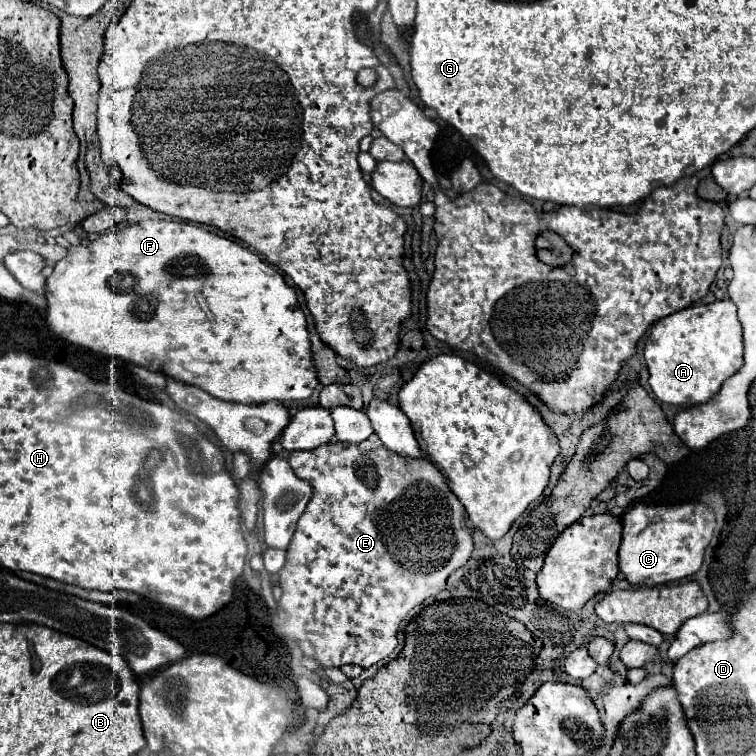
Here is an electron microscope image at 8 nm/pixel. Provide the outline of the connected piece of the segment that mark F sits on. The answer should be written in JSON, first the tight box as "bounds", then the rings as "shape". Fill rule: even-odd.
{"bounds":[46,219,318,403],"shape":[[[144,219],[140,223],[124,227],[120,231],[102,235],[88,245],[70,247],[68,255],[54,265],[52,275],[46,279],[46,299],[48,299],[48,309],[46,309],[48,325],[52,327],[52,331],[56,335],[64,337],[66,341],[92,349],[104,356],[124,359],[132,365],[140,365],[150,371],[158,371],[166,377],[182,381],[186,385],[196,385],[202,391],[214,395],[216,399],[222,399],[228,403],[300,401],[300,399],[308,399],[312,395],[314,387],[318,385],[318,371],[316,371],[316,365],[312,359],[310,333],[306,329],[304,311],[298,307],[296,291],[284,281],[280,271],[276,271],[272,265],[262,261],[256,253],[248,251],[246,247],[242,247],[240,243],[236,243],[232,239],[226,239],[222,235],[216,235],[216,233],[206,231],[192,223]]]}

